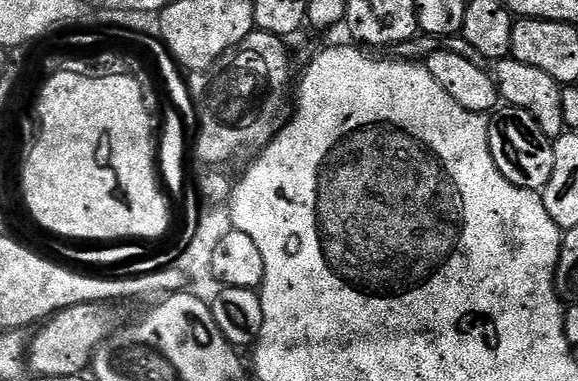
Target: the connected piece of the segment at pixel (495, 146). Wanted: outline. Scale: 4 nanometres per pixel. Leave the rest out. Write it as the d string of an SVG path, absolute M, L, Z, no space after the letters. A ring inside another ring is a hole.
M499 107L490 118L490 129L486 132L486 140L490 143L488 155L496 162L500 174L504 174L504 178L508 178L508 182L516 186L541 193L552 178L554 165L552 137L544 134L540 126L536 126L536 118L532 118L532 114L524 114L524 110L519 108Z

